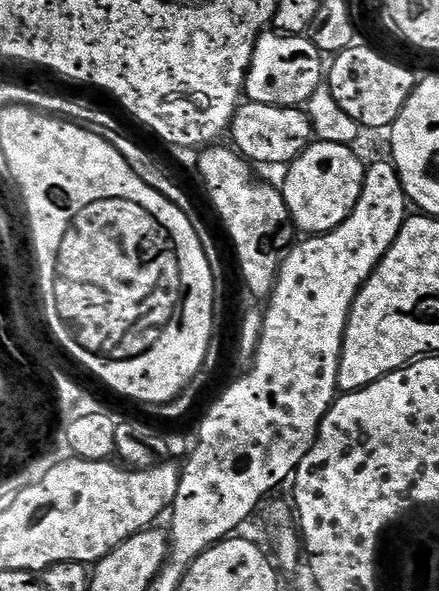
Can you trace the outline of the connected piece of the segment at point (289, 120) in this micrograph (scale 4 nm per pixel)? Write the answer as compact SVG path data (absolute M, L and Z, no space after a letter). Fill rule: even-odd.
M241 103L230 129L231 143L245 160L253 165L281 164L287 166L313 143L311 118L303 107L274 108L265 104Z

